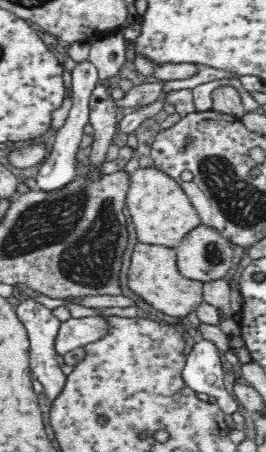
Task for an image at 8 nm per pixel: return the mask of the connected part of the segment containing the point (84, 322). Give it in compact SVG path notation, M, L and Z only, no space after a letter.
M101 316L69 318L61 321L57 336L55 336L55 353L63 355L73 348L85 346L89 342L99 340L107 332L107 323Z

